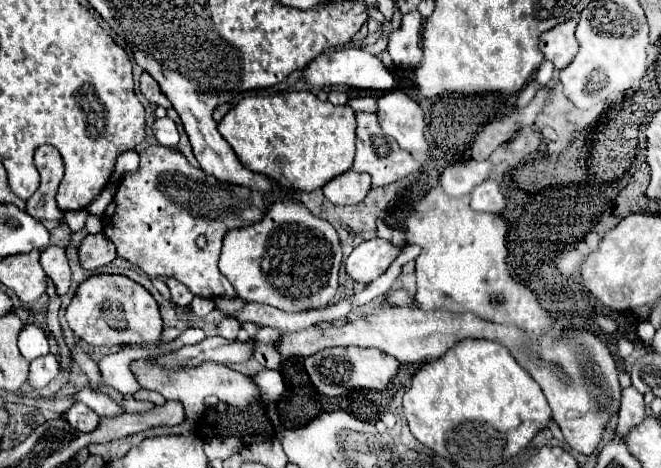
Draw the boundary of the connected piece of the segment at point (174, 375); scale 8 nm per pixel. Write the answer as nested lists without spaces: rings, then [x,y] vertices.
[[[137,359],[131,363],[131,369],[135,371],[137,381],[143,389],[159,391],[165,399],[183,401],[183,405],[187,409],[187,417],[191,413],[197,413],[201,409],[201,399],[205,399],[209,395],[215,395],[215,397],[219,397],[219,401],[223,401],[231,407],[237,407],[237,409],[249,409],[253,401],[261,399],[261,391],[251,377],[247,377],[231,367],[225,367],[225,365],[201,365],[201,367],[193,367],[193,369],[169,371],[169,369],[161,369],[157,365],[151,365],[145,359]]]

